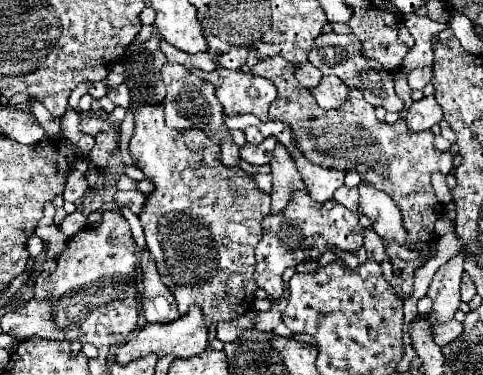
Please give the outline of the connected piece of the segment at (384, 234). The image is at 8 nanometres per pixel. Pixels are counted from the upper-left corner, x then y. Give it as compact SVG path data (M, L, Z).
M359 185L359 205L363 213L373 221L373 231L387 243L395 241L401 247L407 247L407 231L403 227L401 211L397 205L387 197L387 193L381 193L377 189L369 189L369 185Z

